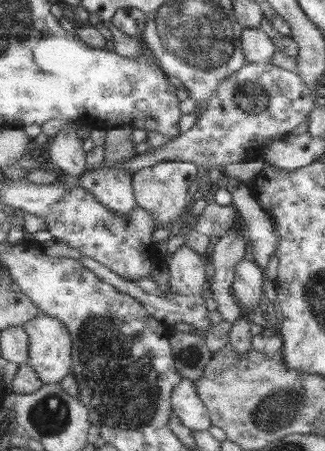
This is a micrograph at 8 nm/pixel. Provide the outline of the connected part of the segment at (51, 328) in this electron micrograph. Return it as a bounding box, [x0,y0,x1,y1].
[23,313,74,384]

